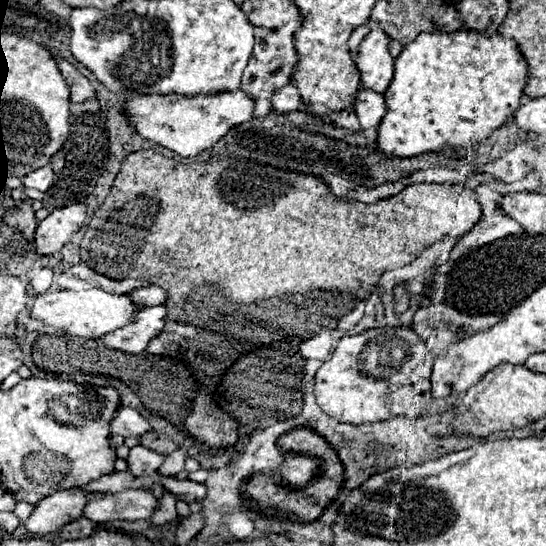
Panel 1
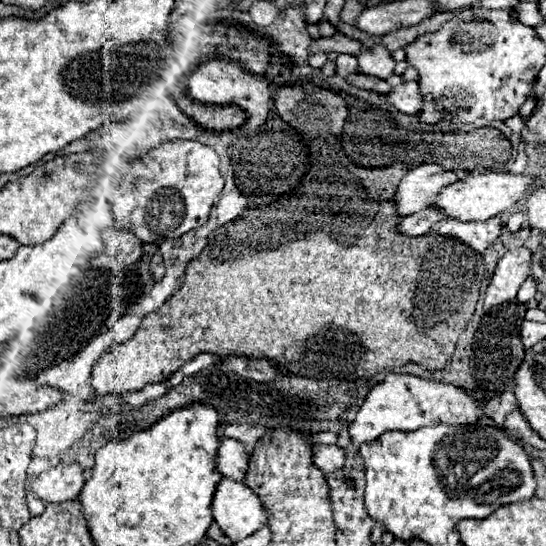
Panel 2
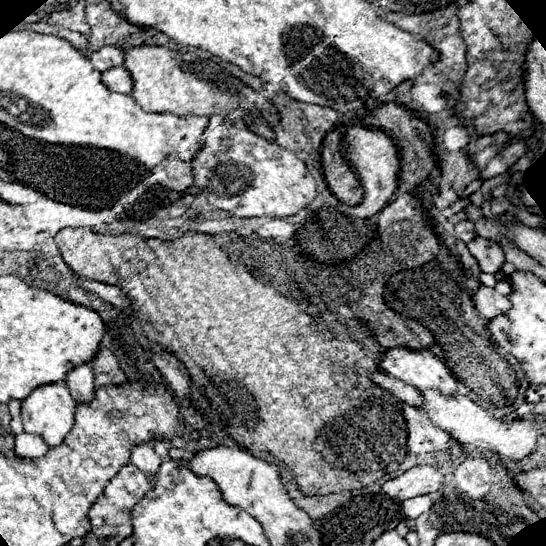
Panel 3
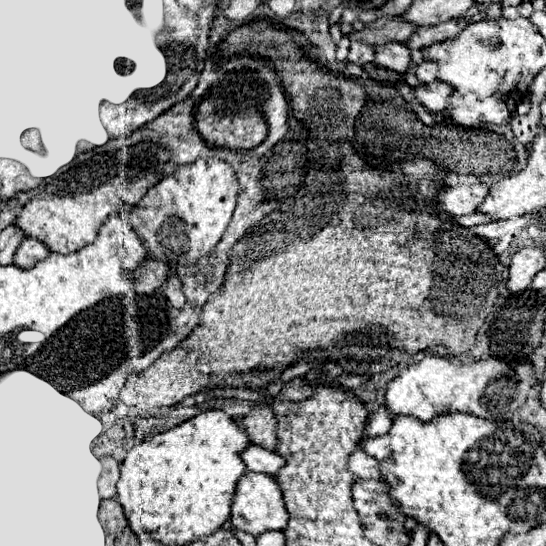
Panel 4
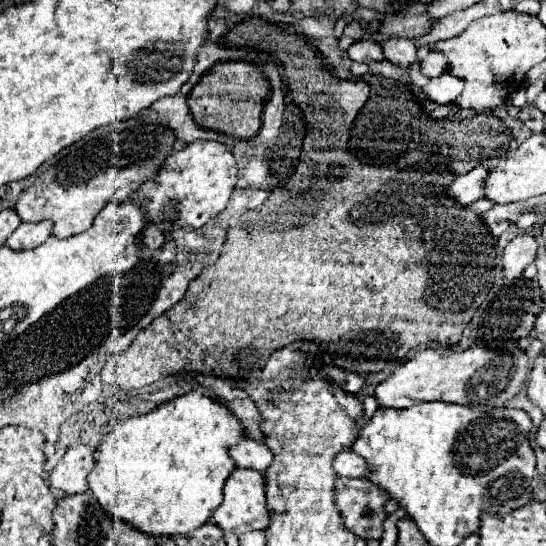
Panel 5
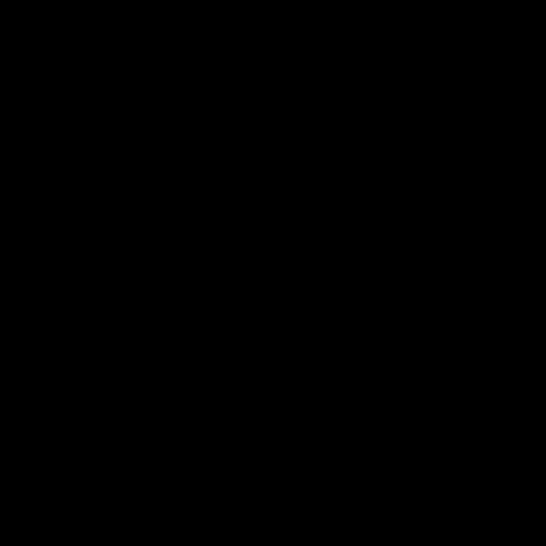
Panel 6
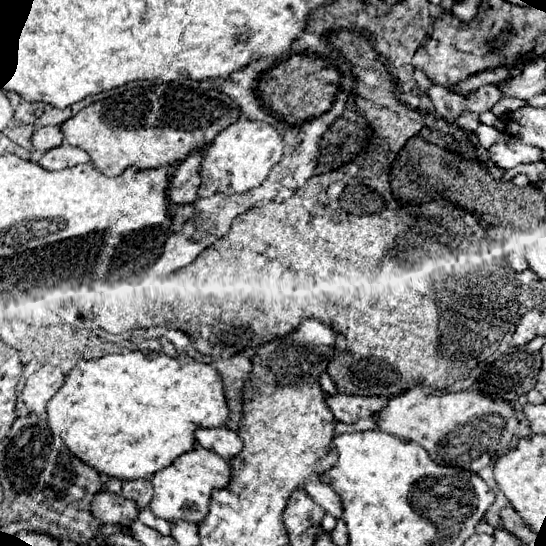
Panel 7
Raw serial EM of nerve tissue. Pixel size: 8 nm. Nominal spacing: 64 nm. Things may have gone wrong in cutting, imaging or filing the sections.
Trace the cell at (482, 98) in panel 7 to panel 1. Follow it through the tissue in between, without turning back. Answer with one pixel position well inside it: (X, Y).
(143, 460)

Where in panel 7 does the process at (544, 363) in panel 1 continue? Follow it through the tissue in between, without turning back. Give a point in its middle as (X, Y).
(63, 157)

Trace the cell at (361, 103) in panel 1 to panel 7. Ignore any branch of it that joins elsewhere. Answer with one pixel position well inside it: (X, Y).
(220, 440)

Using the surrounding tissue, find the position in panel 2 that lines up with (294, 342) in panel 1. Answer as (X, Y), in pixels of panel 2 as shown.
(249, 212)

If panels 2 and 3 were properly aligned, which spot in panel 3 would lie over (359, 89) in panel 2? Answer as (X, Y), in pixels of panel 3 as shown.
(446, 256)

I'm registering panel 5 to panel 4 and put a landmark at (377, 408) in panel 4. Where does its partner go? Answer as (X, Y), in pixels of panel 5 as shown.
(358, 408)

